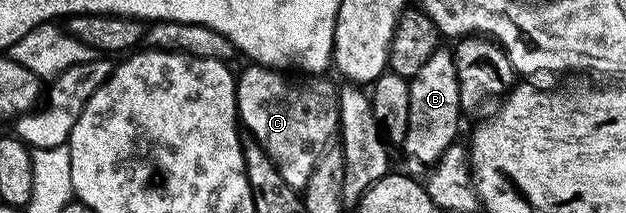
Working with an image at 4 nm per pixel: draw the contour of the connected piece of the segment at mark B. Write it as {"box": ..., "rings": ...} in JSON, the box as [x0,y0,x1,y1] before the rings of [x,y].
{"box":[403,46,463,178],"rings":[[[438,46],[435,54],[427,58],[427,66],[419,70],[409,80],[411,102],[407,110],[409,129],[405,135],[403,151],[405,151],[404,171],[417,178],[426,170],[432,169],[437,160],[458,139],[457,127],[463,121],[461,103],[459,102],[459,78],[455,70],[453,53],[445,46]]]}

